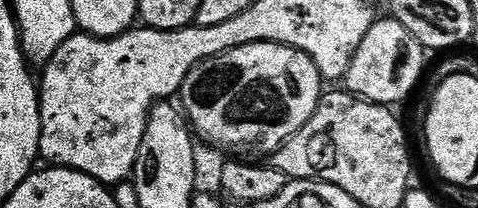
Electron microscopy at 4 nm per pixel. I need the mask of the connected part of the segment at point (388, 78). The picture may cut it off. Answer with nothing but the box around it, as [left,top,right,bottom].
[343,18,425,105]

